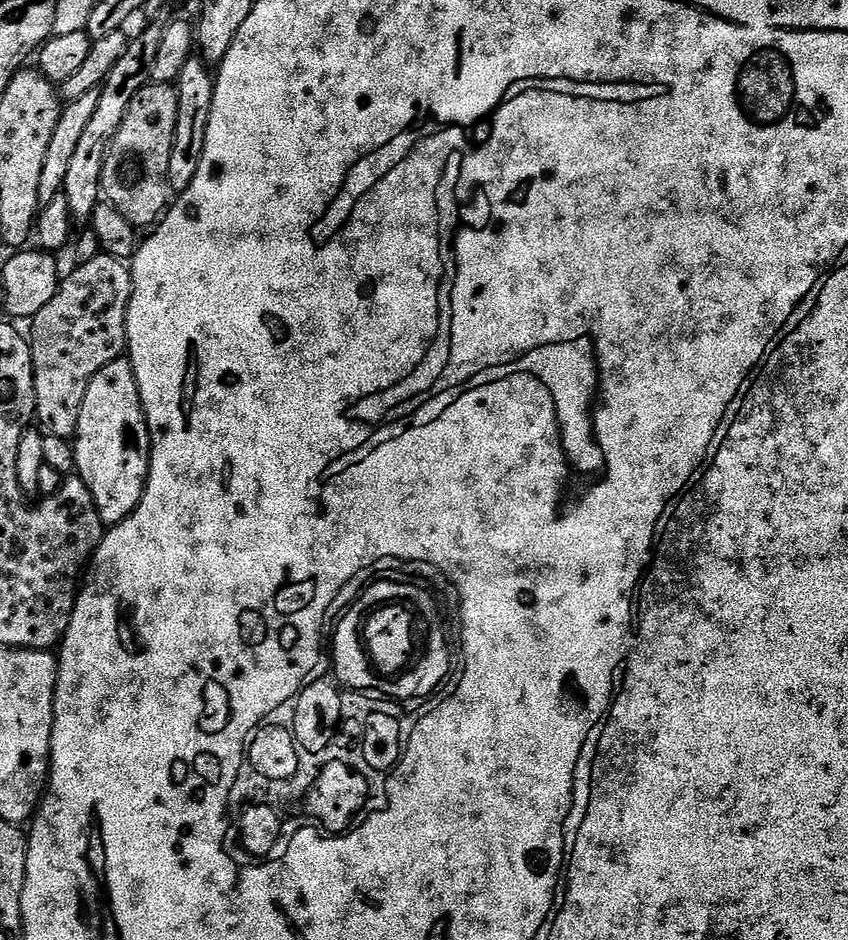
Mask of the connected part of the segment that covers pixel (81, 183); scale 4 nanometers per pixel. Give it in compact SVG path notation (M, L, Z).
M150 24L152 25L145 32L138 33L136 37L133 35L129 39L128 48L122 54L122 58L118 58L118 66L114 66L114 70L110 70L110 74L105 78L99 89L98 107L94 110L94 115L91 116L71 159L62 194L77 225L87 225L91 221L102 198L101 172L110 142L114 134L118 134L118 126L122 126L122 118L126 118L126 110L130 110L134 94L138 94L138 90L145 88L151 81L154 58L158 54L158 45L162 42L164 24Z

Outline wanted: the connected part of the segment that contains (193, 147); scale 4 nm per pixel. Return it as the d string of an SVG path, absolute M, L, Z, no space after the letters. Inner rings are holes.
M193 58L182 66L182 74L174 81L174 87L178 94L178 126L174 130L168 182L171 191L179 194L187 190L190 182L194 182L194 174L198 174L198 162L202 162L202 150L206 146L206 126L210 122L216 85L209 65L203 59Z

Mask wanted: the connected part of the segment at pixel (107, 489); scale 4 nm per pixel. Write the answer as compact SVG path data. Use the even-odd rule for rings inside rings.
M121 358L102 366L86 386L82 414L74 437L75 475L86 484L96 503L101 522L106 526L120 524L138 506L148 484L152 443L148 420L140 401L138 382L132 373L132 361Z

